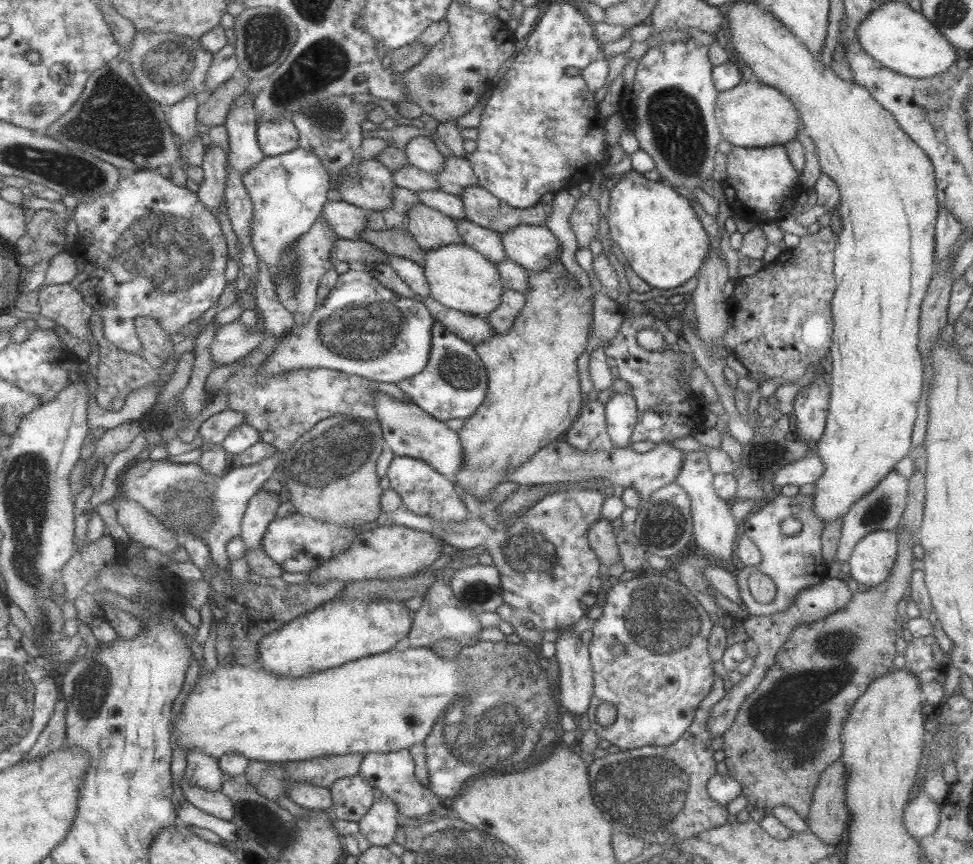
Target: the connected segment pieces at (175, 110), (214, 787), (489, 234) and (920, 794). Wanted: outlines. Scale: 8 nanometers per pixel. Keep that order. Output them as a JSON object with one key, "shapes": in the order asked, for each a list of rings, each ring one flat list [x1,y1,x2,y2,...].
{"shapes":[[[190,94,180,103,166,107,167,122,182,144,198,136,198,96,199,94]],[[190,751,186,755,186,766,184,769,184,776,194,785,199,785,201,788,206,788,210,791,221,791,224,782,228,780,228,777,224,769,220,766,220,760,205,754,205,752]],[[470,219,457,222,457,226,461,236,464,237,465,244,477,249,493,264,498,266,508,258,502,235,499,232,475,224]],[[918,788,906,804,903,812,903,826,913,838,919,840,935,832,939,822,939,804,923,790]]]}

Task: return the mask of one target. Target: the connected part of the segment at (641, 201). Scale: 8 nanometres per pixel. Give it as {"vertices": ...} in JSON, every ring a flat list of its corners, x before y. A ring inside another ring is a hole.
{"vertices":[[630,169,622,174,609,193,609,213,606,216,611,240,619,247,629,268,652,288,675,288,681,286,699,271,707,256,707,249,712,244,709,236,703,230,687,198,675,192,671,185,665,182,651,181,640,172]]}

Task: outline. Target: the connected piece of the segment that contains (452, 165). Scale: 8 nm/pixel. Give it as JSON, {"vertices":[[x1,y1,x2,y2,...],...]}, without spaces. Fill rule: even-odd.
{"vertices":[[449,157,445,170,437,176,444,192,459,197,463,197,466,188,480,185,480,178,467,157]]}

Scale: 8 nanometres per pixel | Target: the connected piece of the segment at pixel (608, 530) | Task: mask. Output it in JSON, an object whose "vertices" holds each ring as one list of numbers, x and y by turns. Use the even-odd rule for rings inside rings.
{"vertices":[[599,518,587,530,588,543,595,550,600,562,608,568,619,558,615,545,615,531,607,519]]}

